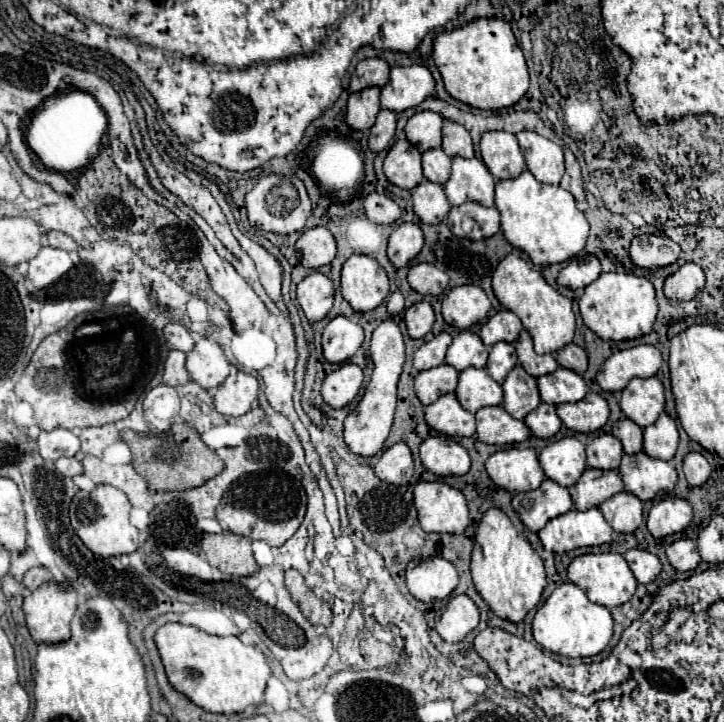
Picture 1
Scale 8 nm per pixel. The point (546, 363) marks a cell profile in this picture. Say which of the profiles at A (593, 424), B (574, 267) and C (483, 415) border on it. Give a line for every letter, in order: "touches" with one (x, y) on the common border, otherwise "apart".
A: apart
B: apart
C: apart

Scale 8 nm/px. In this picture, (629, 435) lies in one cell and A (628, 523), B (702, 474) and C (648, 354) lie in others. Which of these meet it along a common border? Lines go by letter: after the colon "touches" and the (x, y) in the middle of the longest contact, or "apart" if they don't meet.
A: apart
B: apart
C: apart

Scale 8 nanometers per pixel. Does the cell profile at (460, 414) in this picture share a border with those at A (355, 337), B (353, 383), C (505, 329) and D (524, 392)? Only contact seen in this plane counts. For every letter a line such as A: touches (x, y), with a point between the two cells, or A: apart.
A: apart
B: apart
C: apart
D: apart

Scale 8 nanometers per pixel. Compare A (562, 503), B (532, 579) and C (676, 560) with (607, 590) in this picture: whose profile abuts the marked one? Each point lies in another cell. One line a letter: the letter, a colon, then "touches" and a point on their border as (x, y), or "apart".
A: apart
B: apart
C: apart

